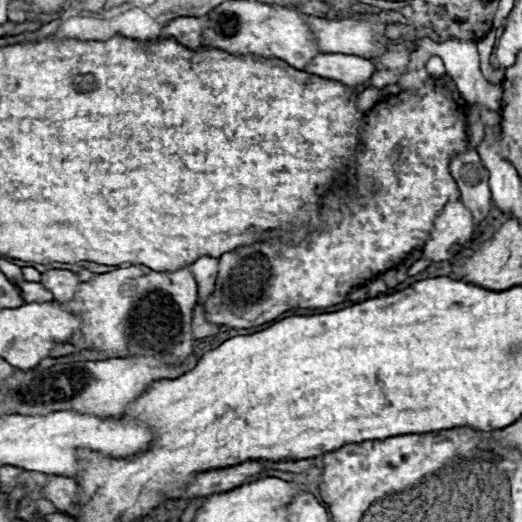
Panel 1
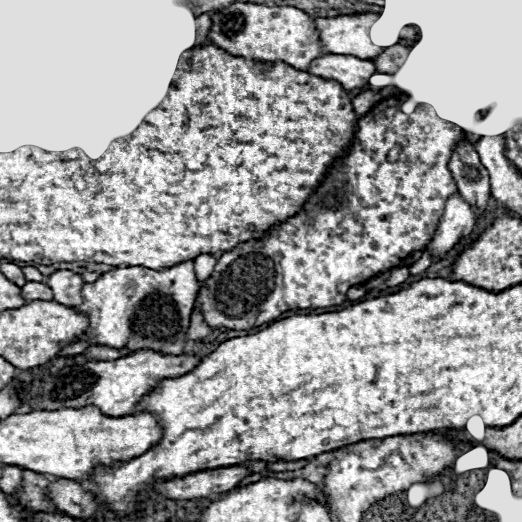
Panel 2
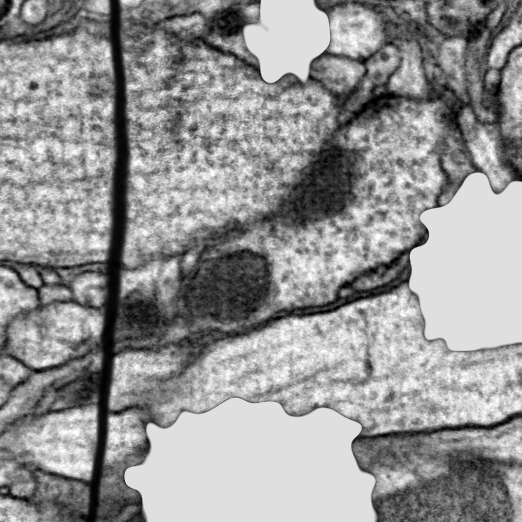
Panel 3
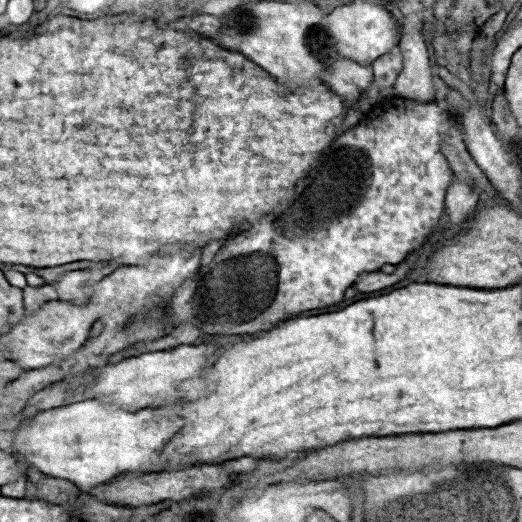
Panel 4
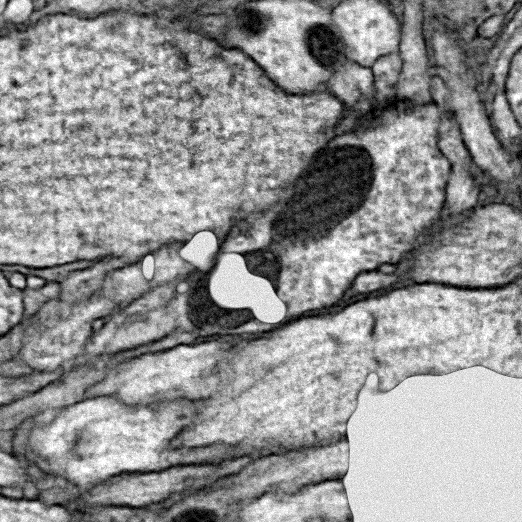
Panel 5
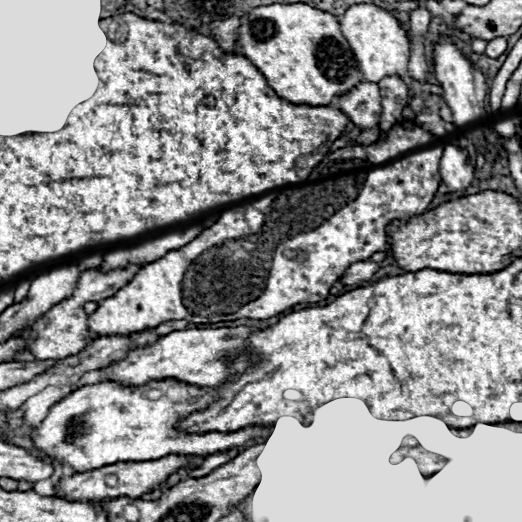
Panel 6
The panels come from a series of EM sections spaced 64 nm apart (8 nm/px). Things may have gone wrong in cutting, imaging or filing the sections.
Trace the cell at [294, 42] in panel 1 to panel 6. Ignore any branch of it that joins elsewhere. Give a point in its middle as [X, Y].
[300, 51]

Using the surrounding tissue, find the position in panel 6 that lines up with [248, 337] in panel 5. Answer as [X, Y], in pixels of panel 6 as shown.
[242, 324]

